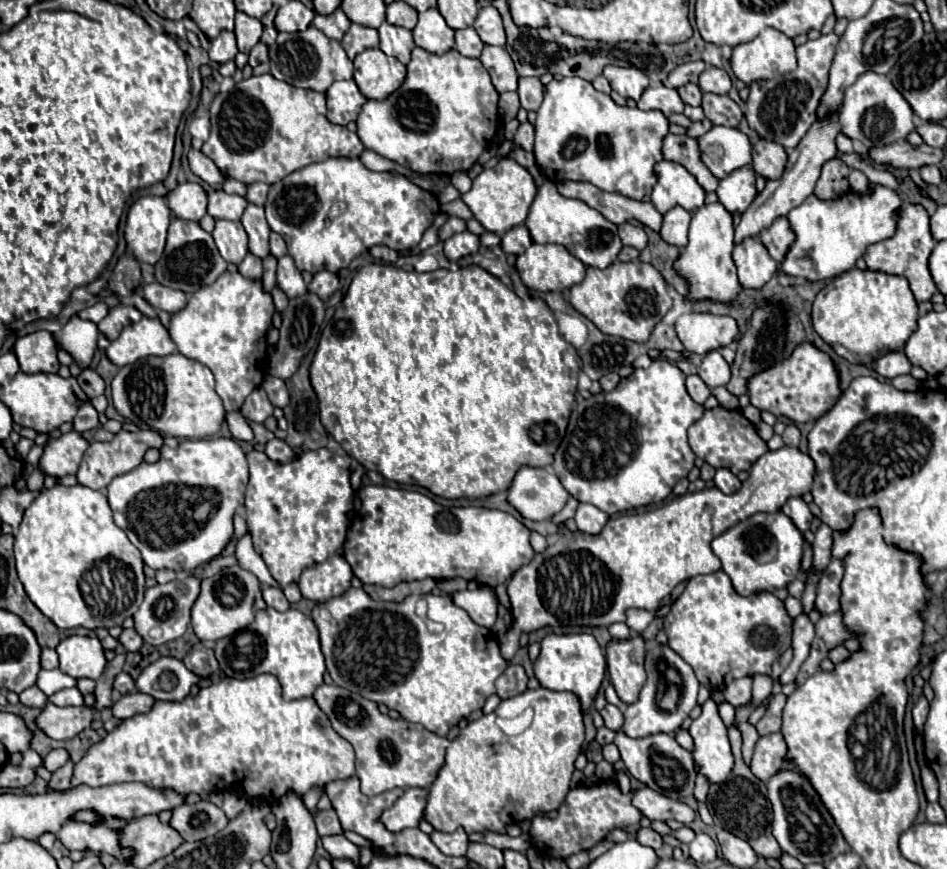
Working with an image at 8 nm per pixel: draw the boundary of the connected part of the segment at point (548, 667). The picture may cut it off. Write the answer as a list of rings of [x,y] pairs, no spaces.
[[[550,632],[540,642],[540,654],[532,662],[532,668],[534,668],[534,674],[536,674],[542,688],[558,690],[558,692],[568,690],[568,692],[576,694],[584,714],[590,712],[590,708],[596,700],[596,694],[602,686],[602,680],[606,676],[606,660],[604,660],[602,648],[596,642],[596,638],[588,632],[580,632],[580,634],[554,634],[554,632]]]

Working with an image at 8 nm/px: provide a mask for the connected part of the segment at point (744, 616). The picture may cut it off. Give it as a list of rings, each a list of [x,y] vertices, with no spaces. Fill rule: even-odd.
[[[716,570],[688,580],[686,590],[664,620],[664,632],[668,646],[686,658],[700,682],[708,688],[724,688],[734,678],[746,674],[770,674],[772,662],[792,642],[792,618],[786,614],[784,602],[774,594],[738,596],[730,578]]]

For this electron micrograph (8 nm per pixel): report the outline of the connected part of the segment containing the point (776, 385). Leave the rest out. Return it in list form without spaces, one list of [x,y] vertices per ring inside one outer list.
[[[810,342],[798,344],[790,358],[784,358],[774,366],[754,374],[754,378],[750,378],[750,382],[746,384],[752,406],[756,406],[758,410],[768,410],[776,418],[788,418],[794,424],[814,422],[822,418],[836,406],[842,394],[840,374],[834,360]]]

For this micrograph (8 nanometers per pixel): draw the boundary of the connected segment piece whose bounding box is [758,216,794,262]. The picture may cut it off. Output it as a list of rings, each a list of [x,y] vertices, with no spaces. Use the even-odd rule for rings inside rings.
[[[776,218],[774,224],[766,230],[762,230],[762,234],[758,234],[760,242],[766,246],[766,250],[770,252],[770,256],[776,260],[776,262],[782,262],[788,246],[792,244],[794,240],[794,234],[790,230],[790,224],[788,224],[788,218]]]

